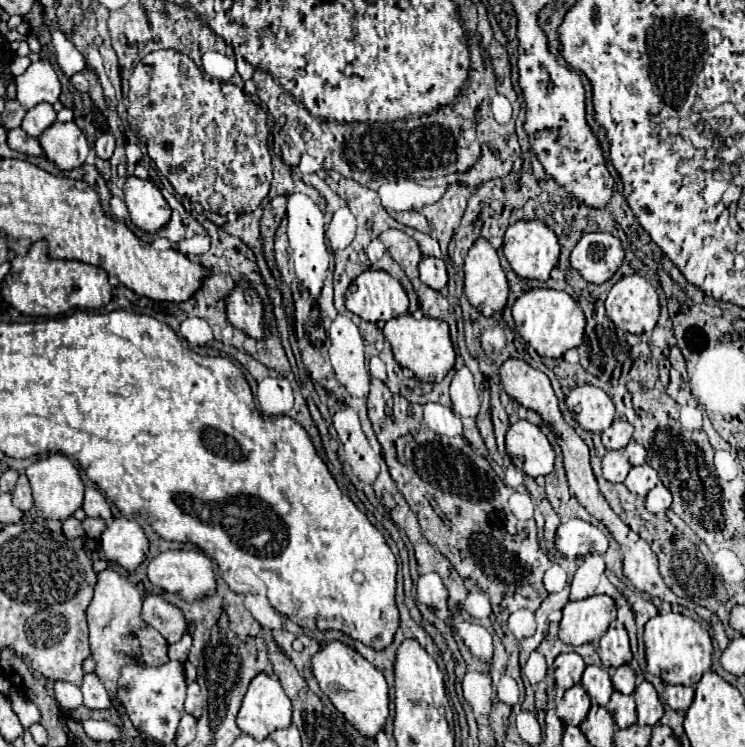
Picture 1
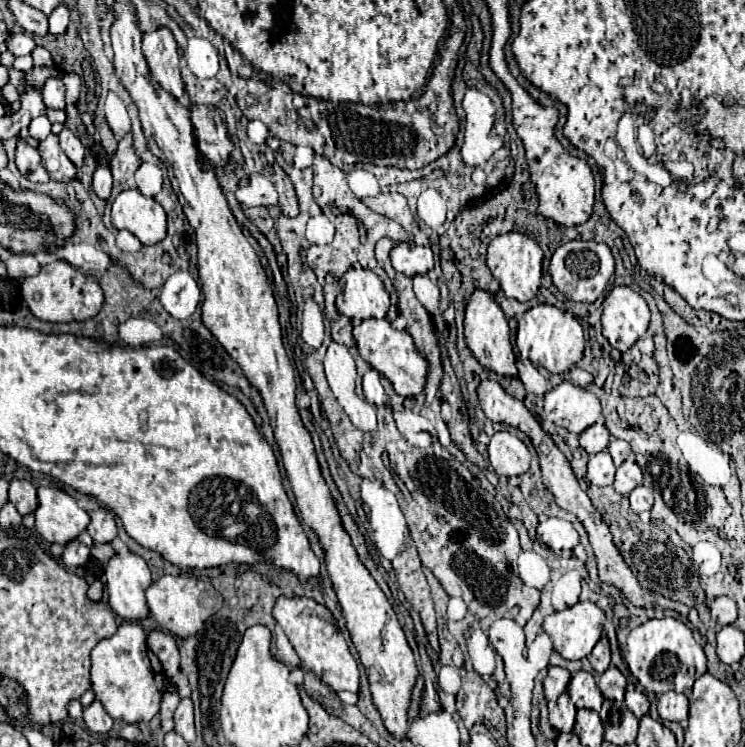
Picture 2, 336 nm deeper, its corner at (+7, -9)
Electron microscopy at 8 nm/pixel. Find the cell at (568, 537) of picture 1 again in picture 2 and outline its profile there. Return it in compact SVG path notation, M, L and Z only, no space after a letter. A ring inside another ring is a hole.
M545 518L537 526L537 536L543 544L547 544L555 554L563 550L573 550L579 544L579 534L571 522L561 518Z

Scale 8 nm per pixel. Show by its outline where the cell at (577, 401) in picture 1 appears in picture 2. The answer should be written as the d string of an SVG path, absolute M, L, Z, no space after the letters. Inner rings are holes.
M561 382L545 394L545 412L557 426L579 436L601 418L601 404L593 392Z

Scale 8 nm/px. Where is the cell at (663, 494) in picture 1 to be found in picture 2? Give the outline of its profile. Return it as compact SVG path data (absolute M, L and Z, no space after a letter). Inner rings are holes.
M637 486L629 494L629 502L631 502L631 510L635 514L641 514L645 510L651 510L651 506L653 506L653 490L649 490L645 486Z

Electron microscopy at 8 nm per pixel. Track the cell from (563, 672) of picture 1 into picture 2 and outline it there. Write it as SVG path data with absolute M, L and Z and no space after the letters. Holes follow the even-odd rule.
M551 666L547 678L543 680L543 692L545 692L545 698L547 698L549 702L555 702L555 700L567 690L569 680L571 680L569 670L559 668L559 666Z

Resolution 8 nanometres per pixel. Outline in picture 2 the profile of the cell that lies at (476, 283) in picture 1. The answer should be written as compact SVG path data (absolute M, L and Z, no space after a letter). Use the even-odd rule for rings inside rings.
M477 288L465 308L465 340L473 356L479 360L481 366L491 368L497 374L503 376L517 376L515 368L515 354L511 348L511 336L509 336L509 324L501 310L501 306L495 302L493 294Z

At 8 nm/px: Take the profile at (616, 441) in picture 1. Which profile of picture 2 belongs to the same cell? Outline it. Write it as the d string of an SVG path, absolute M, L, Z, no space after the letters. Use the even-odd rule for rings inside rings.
M597 422L593 426L589 426L587 430L581 432L579 436L579 444L583 446L585 452L589 454L597 454L597 452L603 452L607 446L609 446L609 430L605 428L605 424Z

